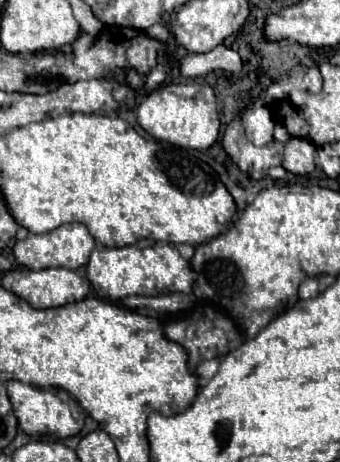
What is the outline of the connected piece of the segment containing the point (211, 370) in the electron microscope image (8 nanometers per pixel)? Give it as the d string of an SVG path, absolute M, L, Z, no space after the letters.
M204 360L204 362L194 370L194 374L200 378L198 384L204 386L204 382L208 382L208 378L212 378L212 374L216 374L216 370L218 370L218 360Z

